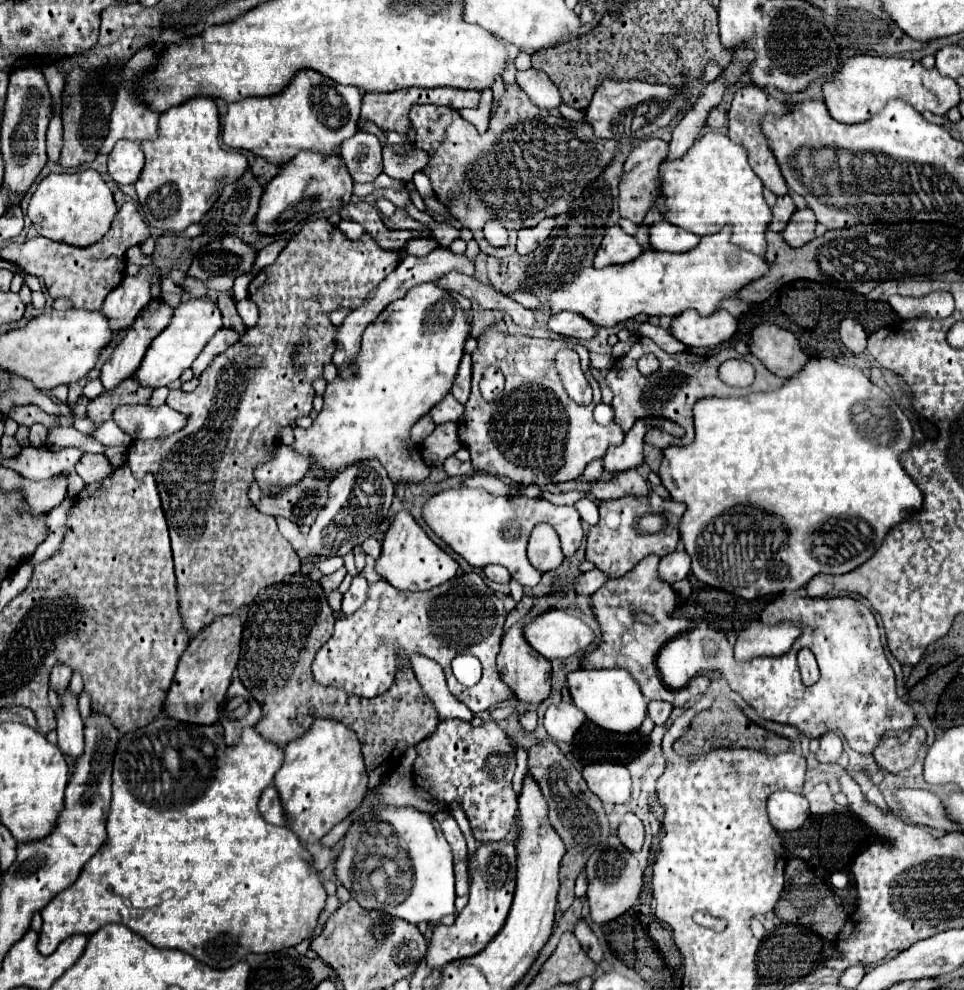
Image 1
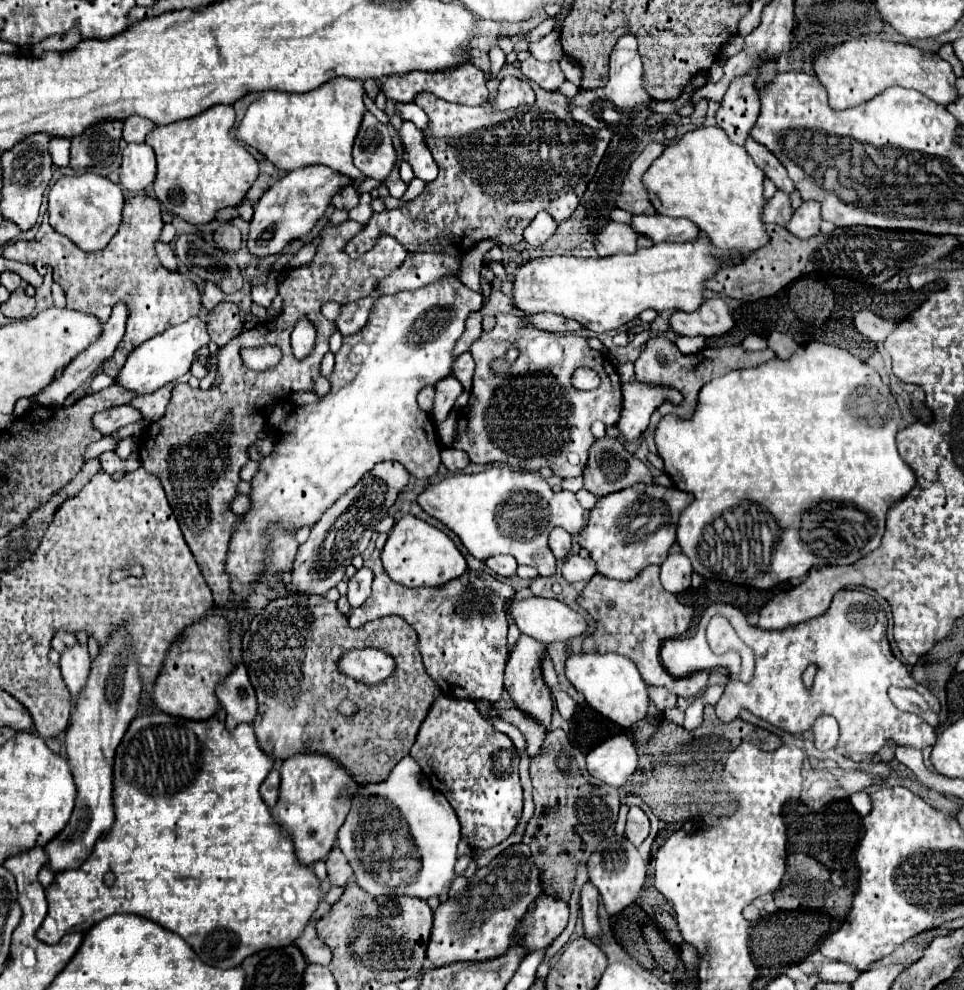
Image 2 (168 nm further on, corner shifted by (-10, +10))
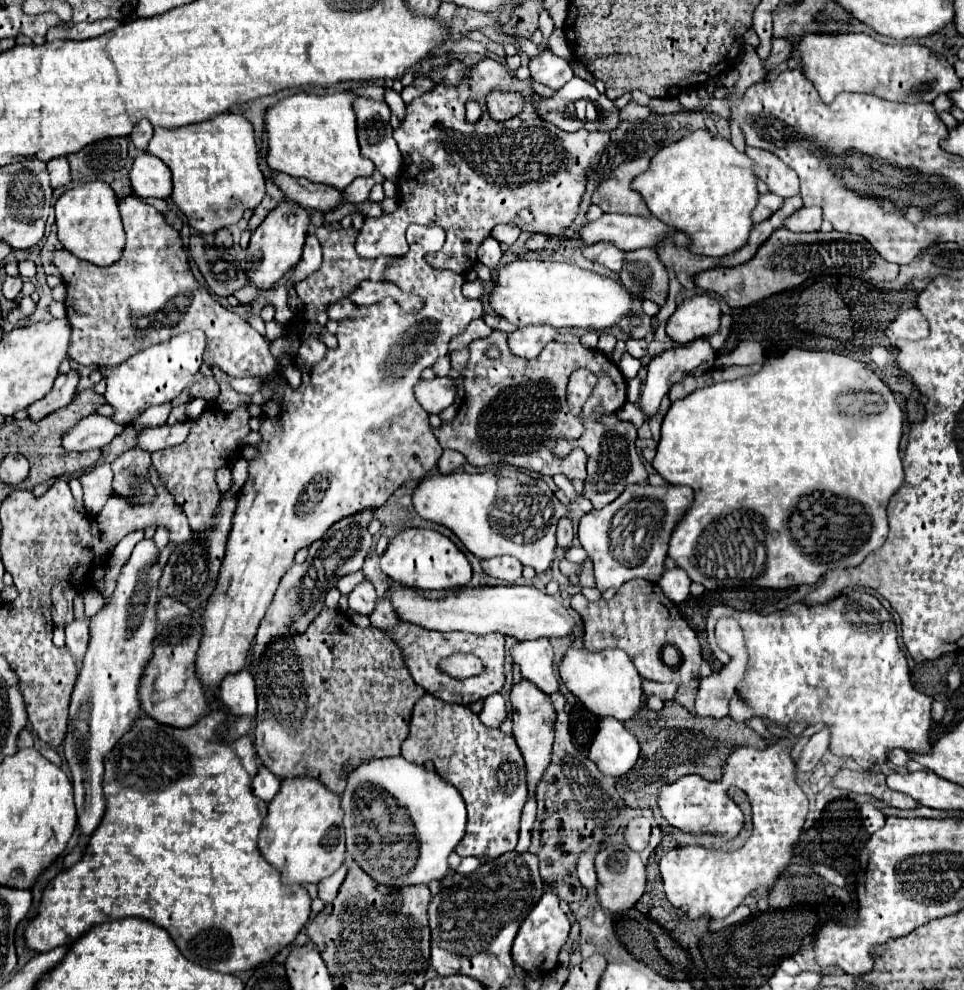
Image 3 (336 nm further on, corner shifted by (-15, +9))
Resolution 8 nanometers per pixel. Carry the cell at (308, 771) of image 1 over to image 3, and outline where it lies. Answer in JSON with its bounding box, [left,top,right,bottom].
[259,776,345,884]

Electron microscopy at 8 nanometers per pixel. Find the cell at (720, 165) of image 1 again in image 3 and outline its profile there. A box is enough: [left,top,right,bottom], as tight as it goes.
[633,130,759,256]

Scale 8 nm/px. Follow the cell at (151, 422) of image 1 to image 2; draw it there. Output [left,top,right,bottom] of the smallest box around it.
[92,405,140,437]

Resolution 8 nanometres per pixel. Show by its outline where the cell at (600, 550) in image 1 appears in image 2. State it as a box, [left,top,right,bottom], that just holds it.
[578,483,692,581]

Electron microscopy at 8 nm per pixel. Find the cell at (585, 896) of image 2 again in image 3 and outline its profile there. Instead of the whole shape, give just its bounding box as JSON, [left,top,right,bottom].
[577,844,599,892]

